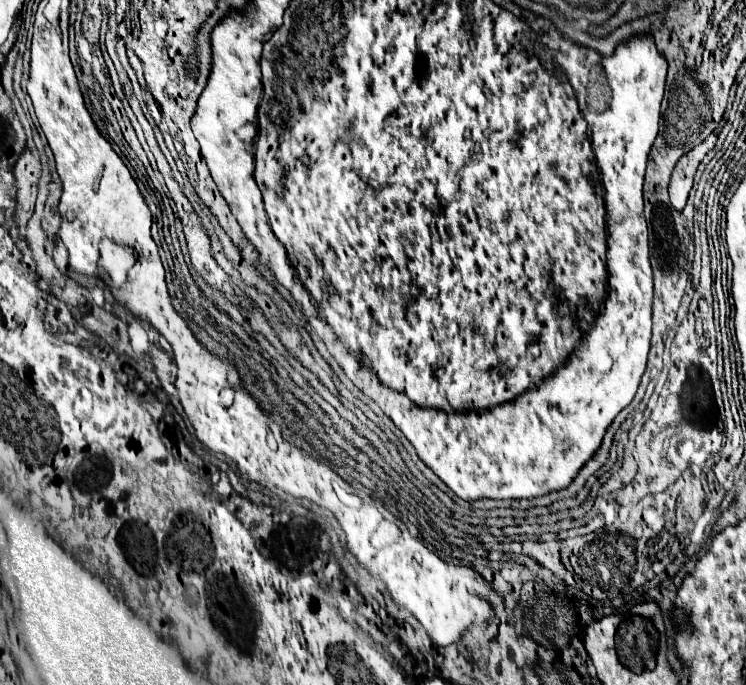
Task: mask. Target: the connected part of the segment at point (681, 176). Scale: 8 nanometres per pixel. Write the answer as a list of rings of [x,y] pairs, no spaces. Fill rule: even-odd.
[[[714,131],[700,145],[696,145],[692,151],[688,151],[678,161],[678,165],[674,167],[674,173],[672,173],[672,179],[670,179],[670,187],[668,187],[670,201],[672,201],[674,209],[678,209],[678,211],[684,209],[684,205],[688,201],[688,193],[692,189],[692,181],[694,181],[696,169],[698,169],[700,161],[704,159],[704,155],[714,149],[716,141],[718,141],[718,132]]]

